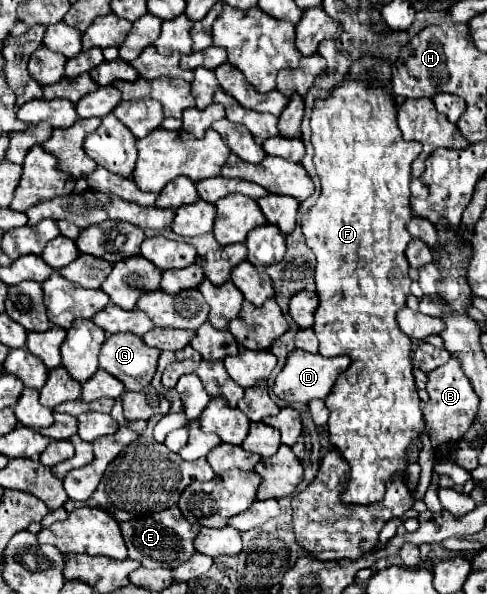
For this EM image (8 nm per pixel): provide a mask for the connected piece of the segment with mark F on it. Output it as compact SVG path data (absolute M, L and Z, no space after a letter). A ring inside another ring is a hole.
M349 77L331 91L327 101L315 101L311 111L311 145L315 147L313 163L323 189L317 203L303 215L301 227L307 247L317 257L315 283L319 307L315 309L313 331L319 339L319 353L324 357L351 357L351 365L339 375L335 387L325 397L325 405L331 411L327 421L329 441L349 465L341 503L355 505L371 505L383 499L385 485L393 477L405 473L409 449L423 449L421 433L425 431L421 399L417 397L411 367L411 341L395 323L395 313L399 307L405 307L405 295L411 285L407 273L409 263L405 259L405 247L411 235L405 225L411 219L411 161L423 147L421 143L401 139L395 115L397 107L391 93L379 87L365 87Z

